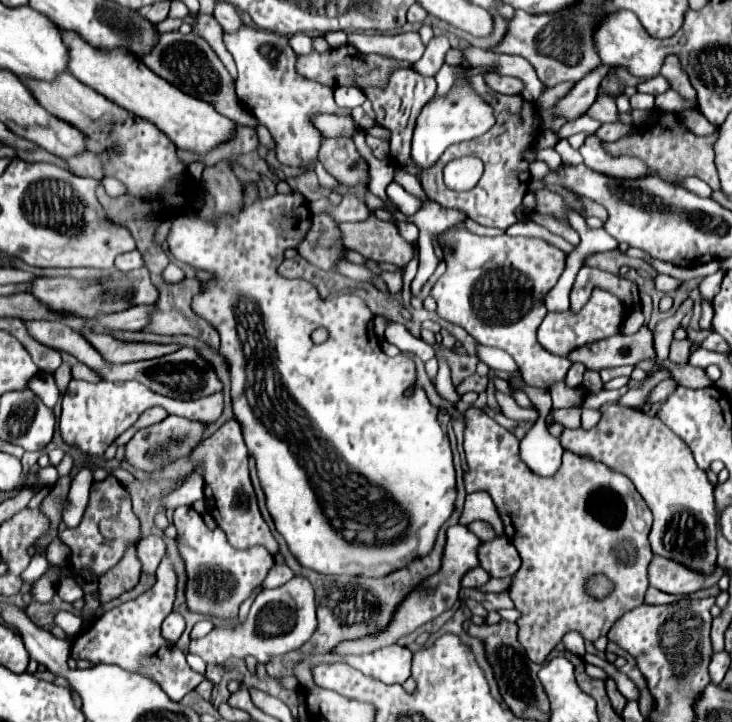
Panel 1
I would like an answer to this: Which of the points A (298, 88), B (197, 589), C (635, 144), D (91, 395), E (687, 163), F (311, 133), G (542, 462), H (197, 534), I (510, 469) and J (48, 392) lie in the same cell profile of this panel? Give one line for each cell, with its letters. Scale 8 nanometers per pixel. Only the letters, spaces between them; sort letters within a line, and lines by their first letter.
A F
B H
C E
D
G
I
J

